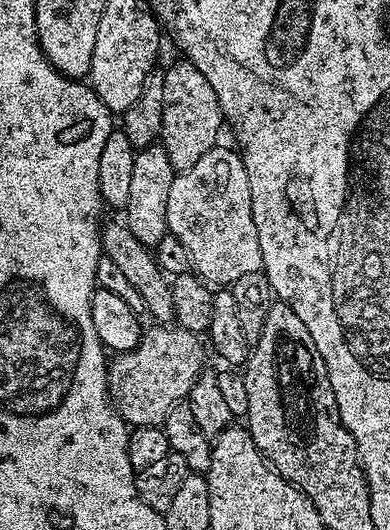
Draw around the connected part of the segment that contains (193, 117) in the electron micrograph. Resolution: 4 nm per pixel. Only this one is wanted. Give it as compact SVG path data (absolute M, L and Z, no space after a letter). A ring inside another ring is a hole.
M179 60L171 64L162 74L164 80L164 124L160 144L168 152L168 160L172 160L172 168L181 172L192 168L204 152L219 145L218 133L224 130L222 109L216 100L216 92L212 92L212 84L204 80L200 68L196 64Z

